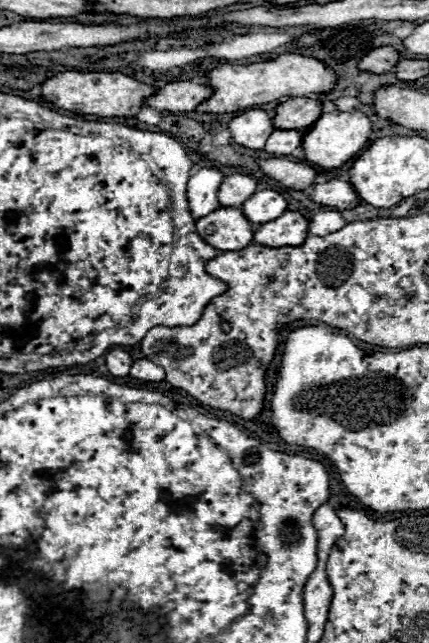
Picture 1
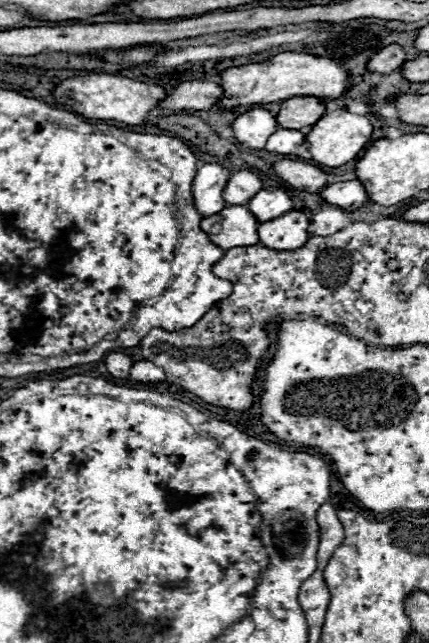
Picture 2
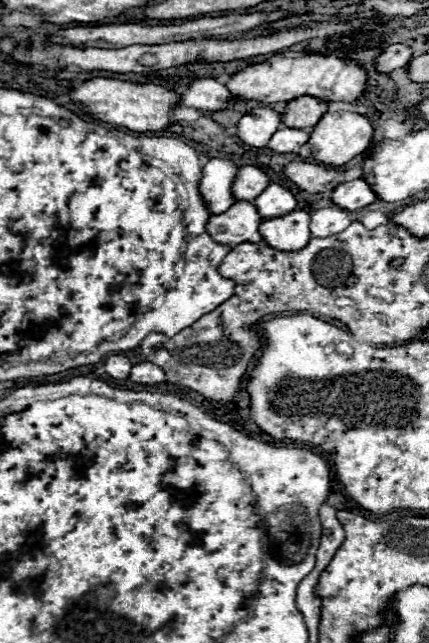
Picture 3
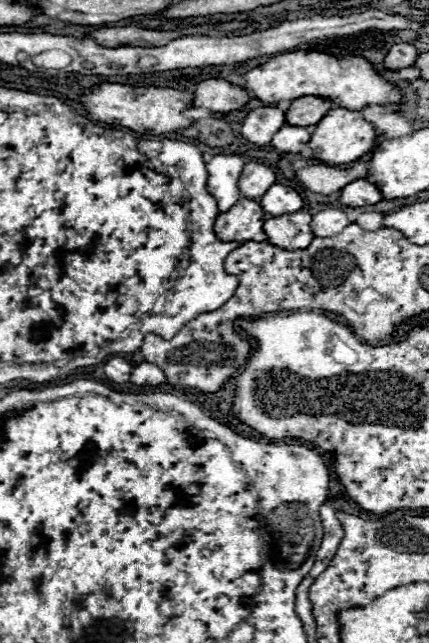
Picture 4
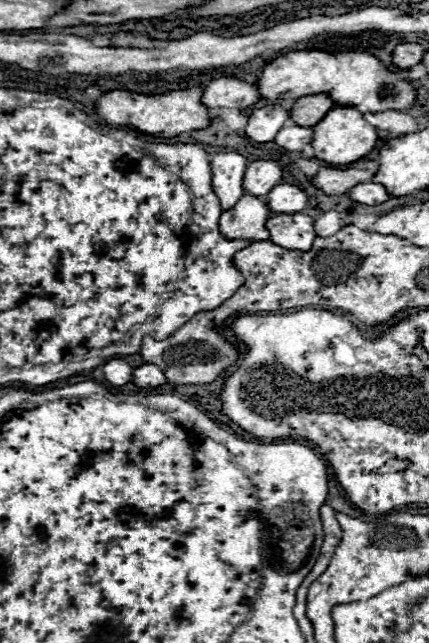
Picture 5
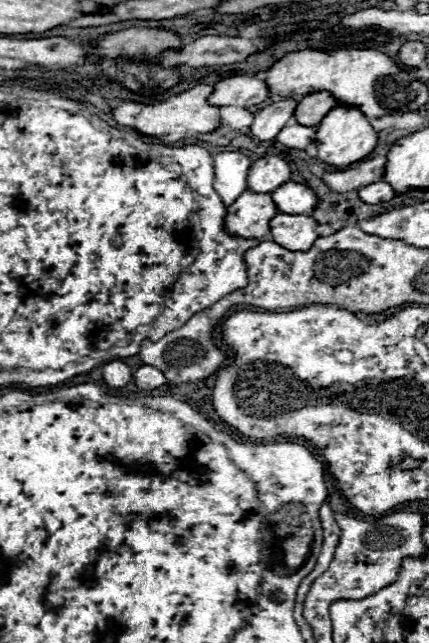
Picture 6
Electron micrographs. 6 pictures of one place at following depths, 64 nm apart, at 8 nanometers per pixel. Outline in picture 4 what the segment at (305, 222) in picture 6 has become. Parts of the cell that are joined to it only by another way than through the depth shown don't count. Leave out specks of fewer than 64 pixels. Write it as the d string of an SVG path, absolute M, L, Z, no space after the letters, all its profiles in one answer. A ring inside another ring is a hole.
M306 212L282 214L264 222L262 230L268 236L268 242L284 250L302 250L310 246L314 234L310 230L312 216Z

